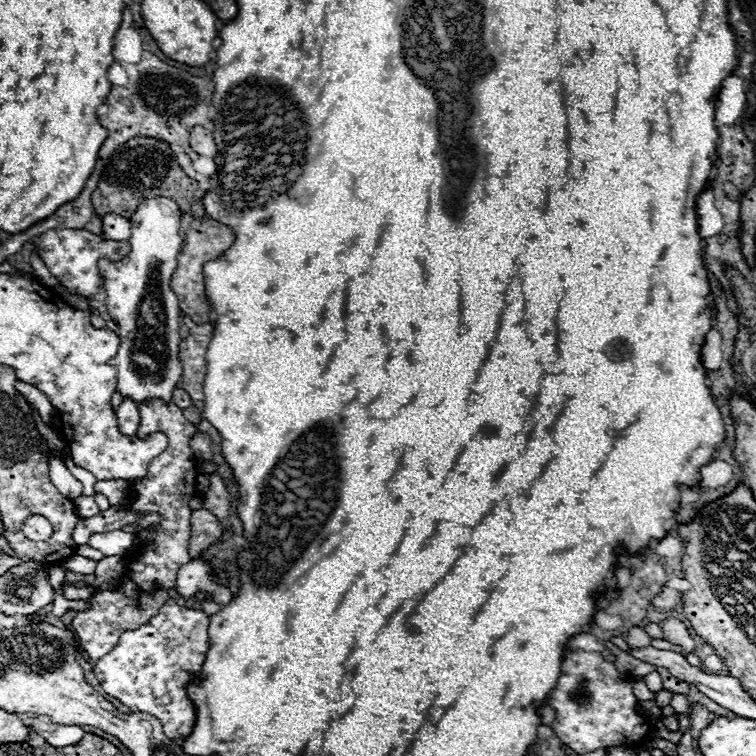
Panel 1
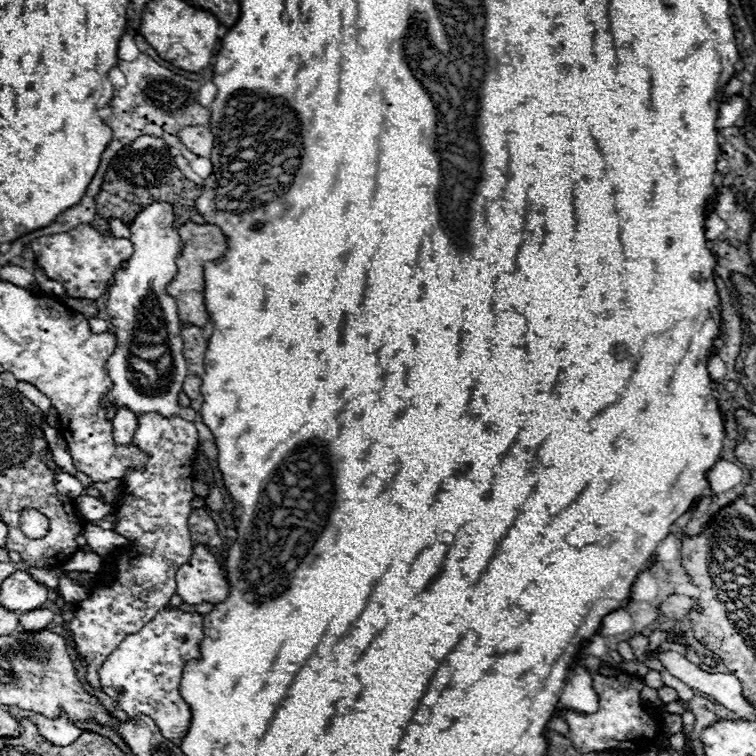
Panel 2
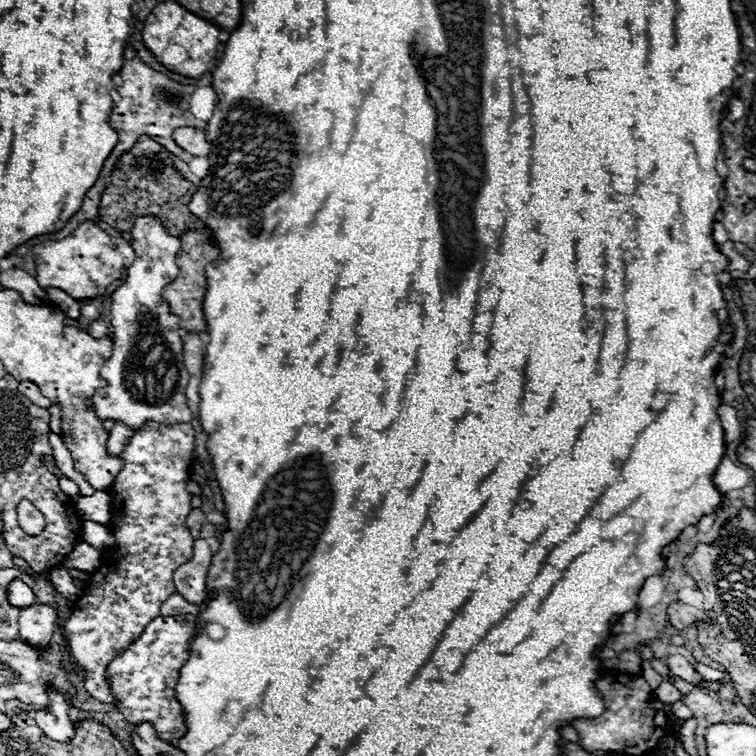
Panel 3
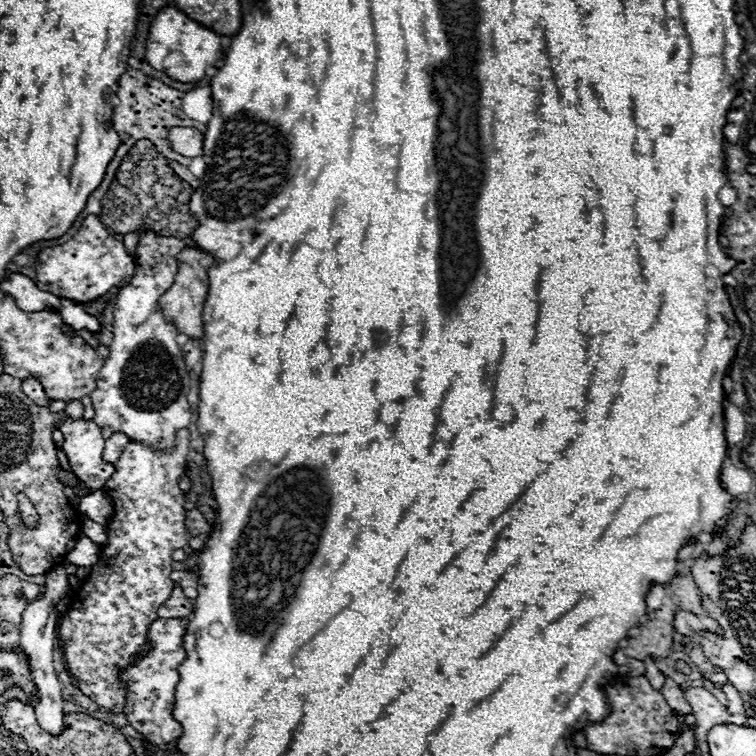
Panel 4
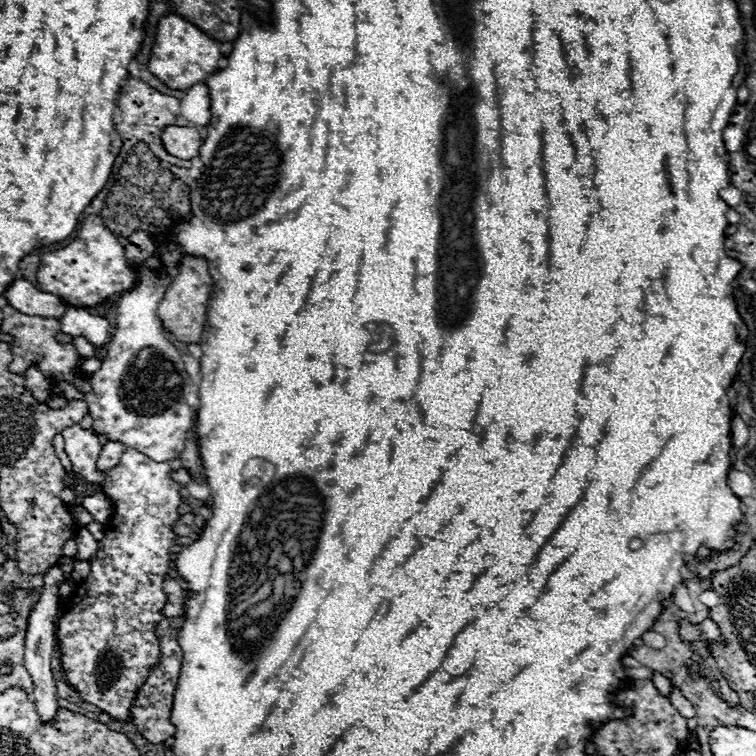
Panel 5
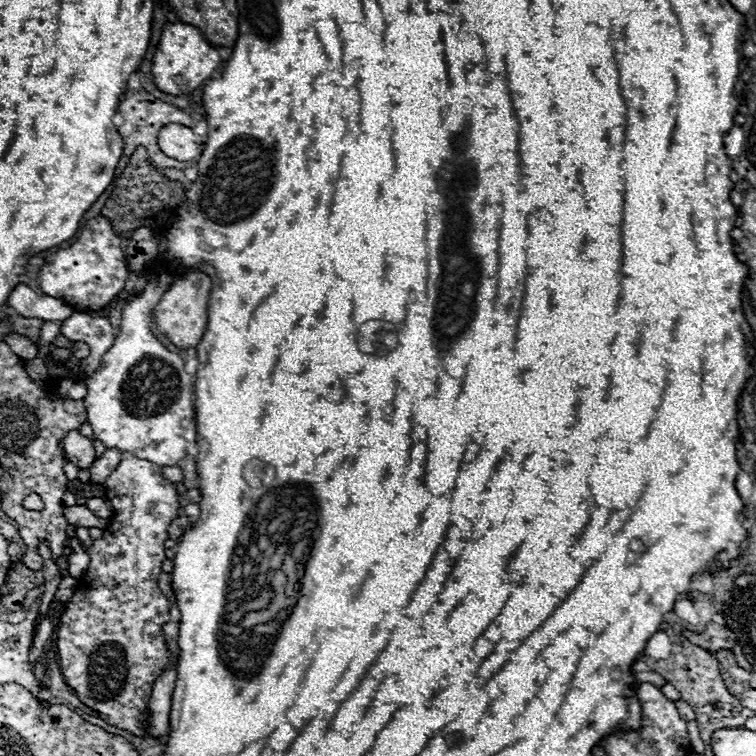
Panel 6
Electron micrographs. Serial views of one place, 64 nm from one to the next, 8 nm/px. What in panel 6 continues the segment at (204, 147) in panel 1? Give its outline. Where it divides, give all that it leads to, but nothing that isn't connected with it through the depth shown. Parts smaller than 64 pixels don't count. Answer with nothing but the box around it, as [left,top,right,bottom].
[160,124,204,162]

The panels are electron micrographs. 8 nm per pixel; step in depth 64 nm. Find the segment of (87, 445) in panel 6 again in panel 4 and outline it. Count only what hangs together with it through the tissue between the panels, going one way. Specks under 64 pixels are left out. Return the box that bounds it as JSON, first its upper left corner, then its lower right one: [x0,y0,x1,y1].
[60,418,116,490]

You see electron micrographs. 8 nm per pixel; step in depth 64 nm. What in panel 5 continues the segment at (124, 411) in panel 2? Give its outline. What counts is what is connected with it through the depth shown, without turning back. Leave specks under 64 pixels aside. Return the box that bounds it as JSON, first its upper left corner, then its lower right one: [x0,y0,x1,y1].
[98,442,124,472]

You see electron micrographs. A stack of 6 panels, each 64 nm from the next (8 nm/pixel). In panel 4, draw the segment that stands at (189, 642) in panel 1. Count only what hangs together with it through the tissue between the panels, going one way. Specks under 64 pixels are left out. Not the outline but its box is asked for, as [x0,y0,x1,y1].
[118,616,188,744]

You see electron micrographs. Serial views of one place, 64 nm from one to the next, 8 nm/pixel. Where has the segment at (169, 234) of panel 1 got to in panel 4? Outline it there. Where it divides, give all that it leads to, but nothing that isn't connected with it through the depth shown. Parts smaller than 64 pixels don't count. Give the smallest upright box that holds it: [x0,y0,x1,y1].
[90,228,192,448]

